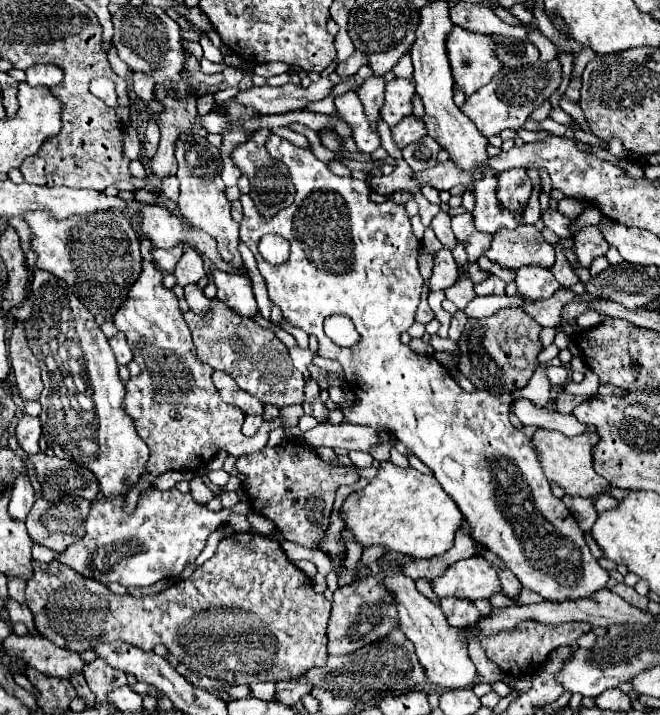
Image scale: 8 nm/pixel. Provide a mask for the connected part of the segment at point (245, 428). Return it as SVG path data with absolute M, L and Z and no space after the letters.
M246 415L242 426L242 433L245 436L252 437L262 423L263 419L261 416Z

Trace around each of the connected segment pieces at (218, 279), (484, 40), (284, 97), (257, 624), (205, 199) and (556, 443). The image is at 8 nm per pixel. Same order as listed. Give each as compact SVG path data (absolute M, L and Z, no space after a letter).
M212 267L212 277L218 287L216 297L222 303L226 303L230 309L234 309L240 317L254 319L260 313L254 291L252 291L252 281L246 275L224 273L224 271Z
M452 27L448 39L446 39L446 49L448 49L448 59L450 59L450 67L452 67L452 75L454 75L454 83L458 89L462 89L462 93L466 97L470 97L472 93L476 93L482 85L490 83L490 79L502 69L502 61L496 55L496 41L492 39L492 35L482 35L482 33L474 33L468 31L464 27Z
M318 79L308 89L294 83L286 83L280 87L252 87L250 91L240 91L234 101L252 109L258 115L278 115L302 109L310 101L320 101L330 91L332 83L328 79Z
M234 533L220 541L214 557L198 567L190 579L150 597L114 595L106 585L96 583L64 563L32 561L32 577L26 581L26 603L34 615L36 629L54 645L70 651L86 651L96 643L124 641L144 651L164 645L176 659L198 675L226 681L230 685L296 681L314 667L326 665L330 603L312 589L312 581L288 561L282 545L258 533Z
M184 133L176 139L174 155L178 161L178 181L180 181L180 197L178 197L178 213L188 219L194 227L206 231L218 243L218 253L224 261L240 267L242 257L238 253L238 223L230 217L230 201L224 197L224 181L220 177L222 171L222 155L220 151L200 135Z
M538 429L532 435L532 443L536 447L536 457L538 457L540 465L542 465L542 471L544 471L544 477L548 479L548 483L556 483L566 493L580 495L580 497L594 495L594 493L602 491L602 487L608 487L608 483L592 469L590 449L592 449L592 445L596 441L598 441L596 433L584 433L584 435L576 435L576 437L566 437L560 431Z

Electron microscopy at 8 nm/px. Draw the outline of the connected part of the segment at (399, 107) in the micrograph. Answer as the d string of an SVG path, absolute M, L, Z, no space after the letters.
M396 77L386 83L386 103L380 109L380 113L390 127L396 127L406 115L412 113L414 89L416 89L414 79Z

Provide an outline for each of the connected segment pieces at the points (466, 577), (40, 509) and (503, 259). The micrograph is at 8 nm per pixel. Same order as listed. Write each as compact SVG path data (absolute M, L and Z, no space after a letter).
M482 555L462 559L448 567L448 571L432 583L434 593L442 597L460 597L460 599L490 599L500 593L500 579L496 569L492 569Z
M66 495L60 501L46 501L38 499L32 507L32 511L26 517L26 529L30 537L42 545L46 545L52 551L64 551L64 547L76 543L84 535L84 523L90 513L90 501L76 495Z
M520 225L516 229L500 227L490 243L490 249L484 253L492 263L498 263L504 269L518 269L522 265L540 265L540 267L552 267L554 265L554 247L546 243L540 235L540 231L534 225Z

